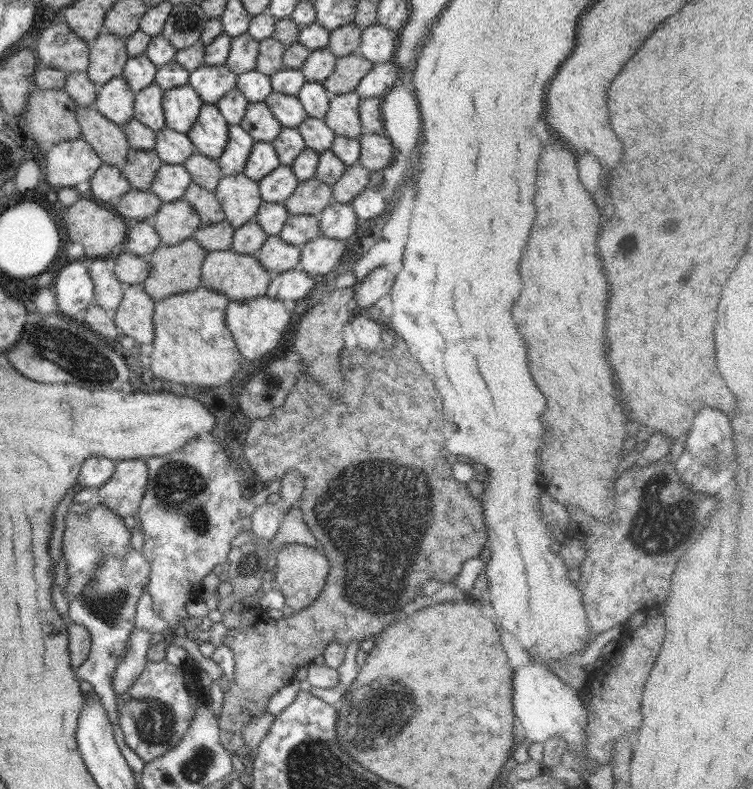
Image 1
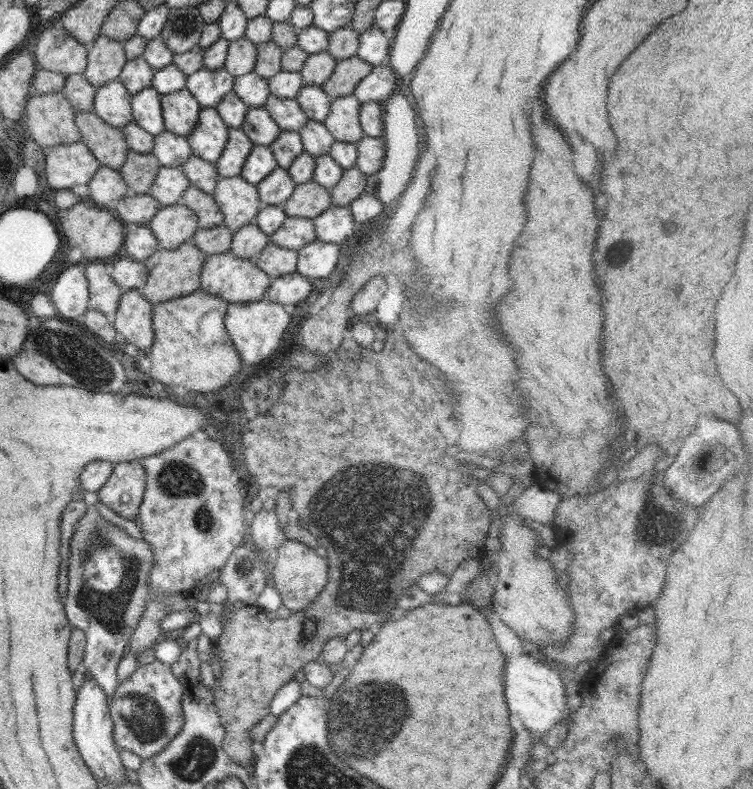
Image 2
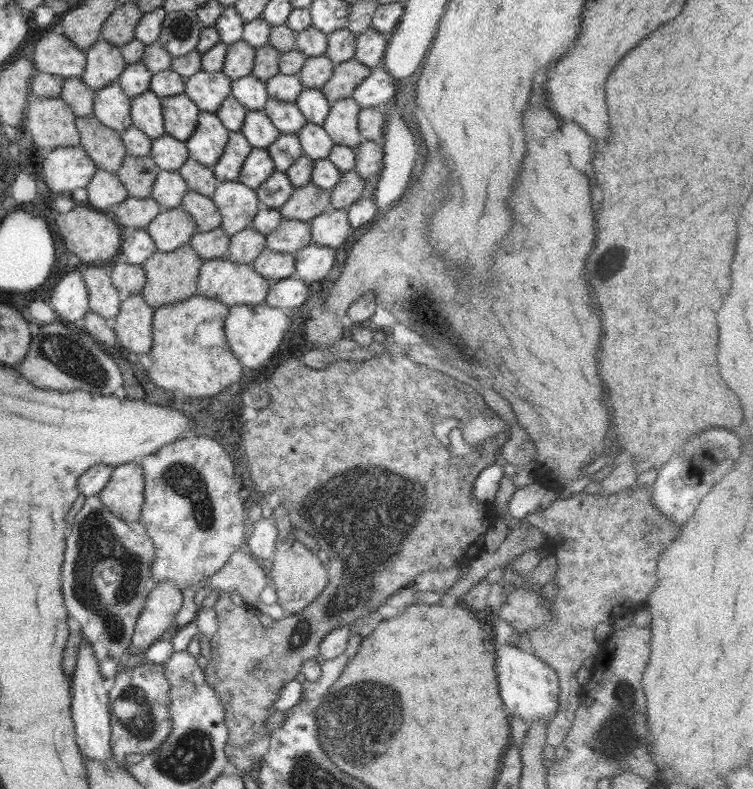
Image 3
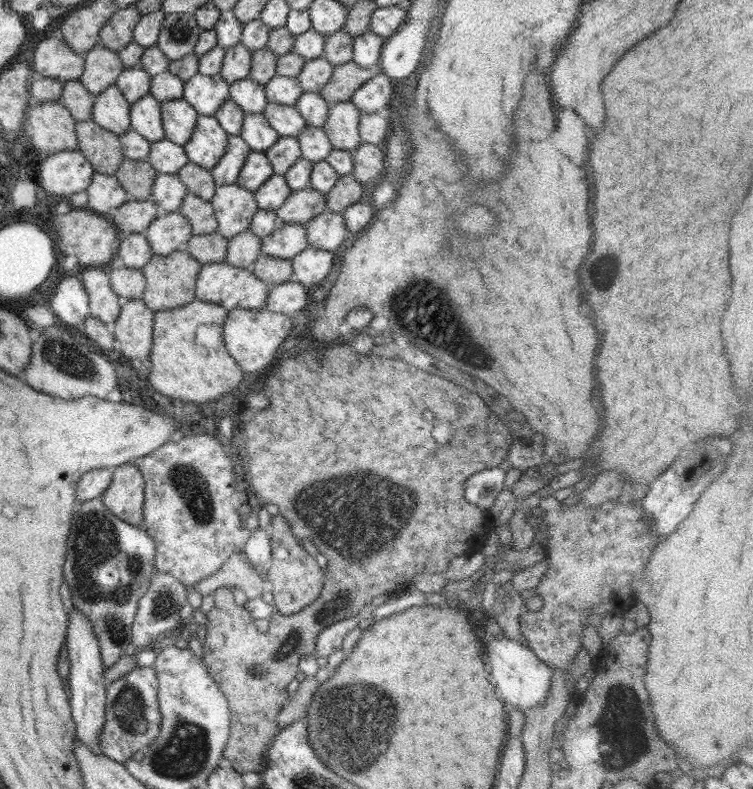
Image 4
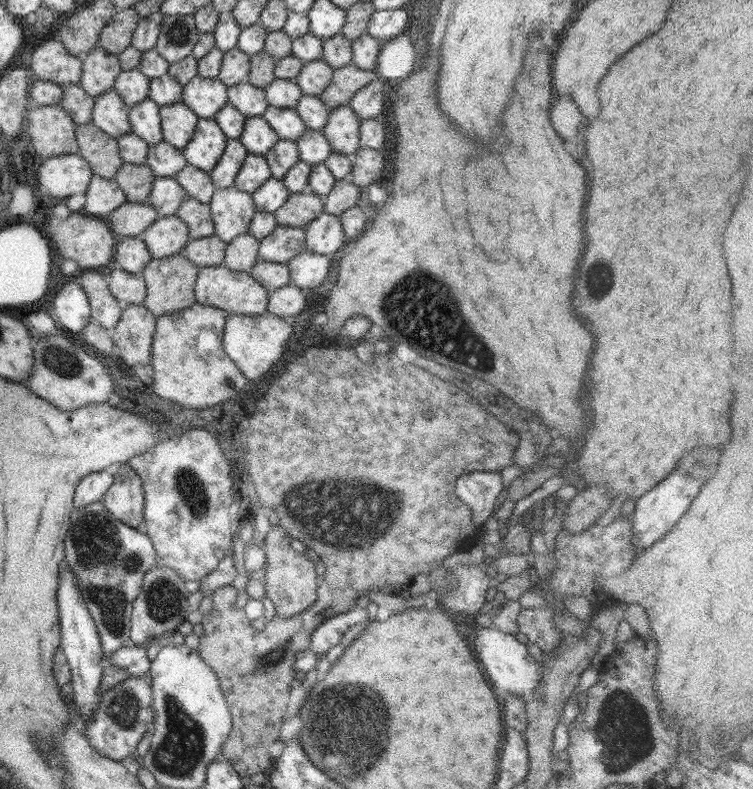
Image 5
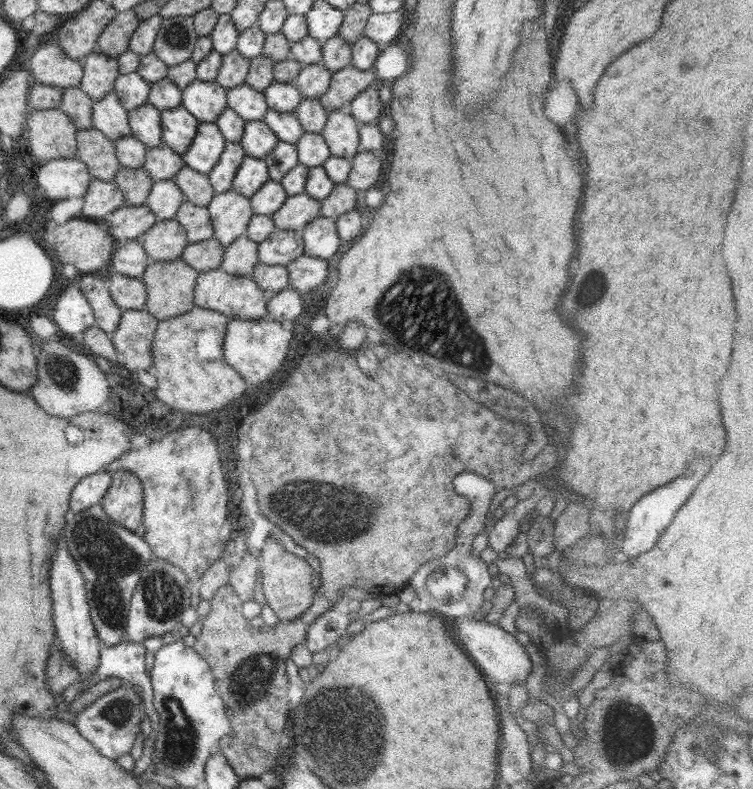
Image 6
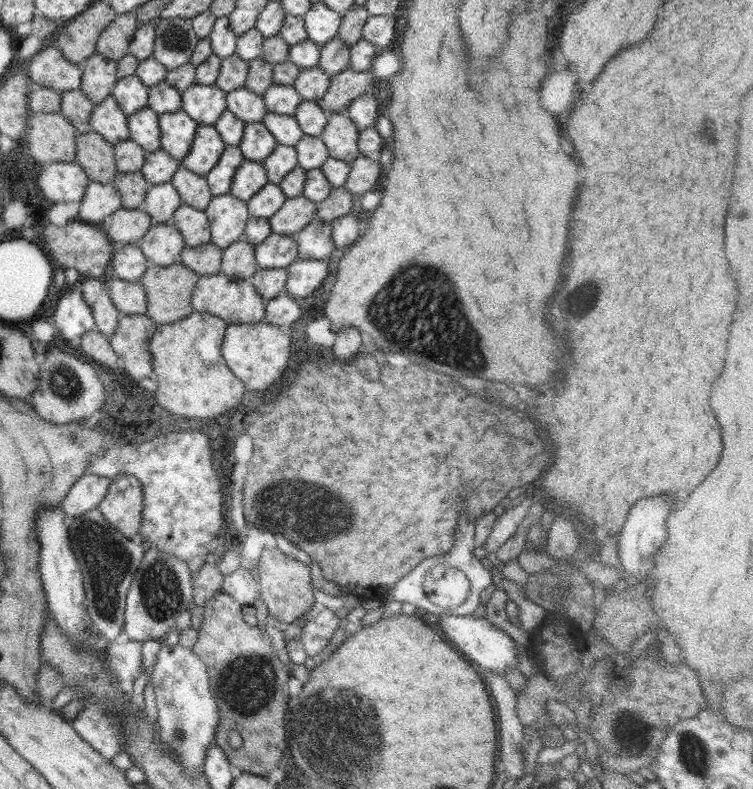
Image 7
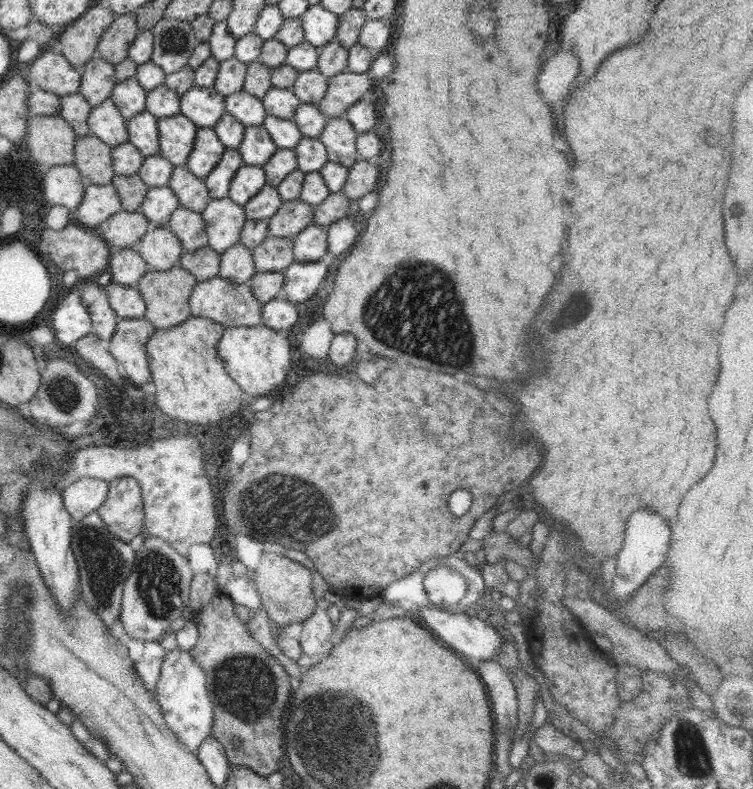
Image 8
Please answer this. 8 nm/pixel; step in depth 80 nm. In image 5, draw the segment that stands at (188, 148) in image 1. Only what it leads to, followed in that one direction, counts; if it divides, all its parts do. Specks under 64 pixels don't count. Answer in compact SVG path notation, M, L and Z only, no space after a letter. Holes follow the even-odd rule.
M166 143L149 146L145 163L155 177L176 177L188 165L183 150Z

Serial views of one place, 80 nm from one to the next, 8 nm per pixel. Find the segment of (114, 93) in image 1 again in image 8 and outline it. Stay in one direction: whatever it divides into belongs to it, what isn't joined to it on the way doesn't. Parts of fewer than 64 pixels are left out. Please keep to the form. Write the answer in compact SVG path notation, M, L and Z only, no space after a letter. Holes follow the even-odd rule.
M107 98L93 107L87 123L91 131L90 135L100 138L100 141L112 148L129 142L126 121L114 101Z

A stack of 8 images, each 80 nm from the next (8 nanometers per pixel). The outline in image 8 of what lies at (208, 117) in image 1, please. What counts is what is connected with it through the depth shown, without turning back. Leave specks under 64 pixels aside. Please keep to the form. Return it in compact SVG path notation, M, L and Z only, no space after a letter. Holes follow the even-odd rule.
M197 128L194 147L184 168L205 180L222 159L224 150L213 128Z

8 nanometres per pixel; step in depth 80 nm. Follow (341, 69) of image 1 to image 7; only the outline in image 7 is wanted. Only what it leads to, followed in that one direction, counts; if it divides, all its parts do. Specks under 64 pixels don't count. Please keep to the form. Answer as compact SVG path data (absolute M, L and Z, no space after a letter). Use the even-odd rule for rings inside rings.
M350 68L331 75L328 90L317 103L327 114L343 113L355 98L370 91L372 80L377 79L371 71L356 72Z

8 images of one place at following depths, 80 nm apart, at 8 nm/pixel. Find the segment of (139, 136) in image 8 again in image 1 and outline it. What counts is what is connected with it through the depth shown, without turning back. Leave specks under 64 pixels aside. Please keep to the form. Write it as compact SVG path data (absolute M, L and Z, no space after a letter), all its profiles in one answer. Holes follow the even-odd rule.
M156 83L135 93L134 112L135 119L139 120L144 126L152 128L152 131L163 130L165 127L164 109L162 106L162 90Z

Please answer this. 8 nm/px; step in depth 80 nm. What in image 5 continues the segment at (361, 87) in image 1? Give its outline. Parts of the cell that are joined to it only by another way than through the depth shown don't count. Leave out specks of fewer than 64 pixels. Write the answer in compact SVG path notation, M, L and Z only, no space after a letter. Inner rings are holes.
M378 76L359 90L349 102L349 107L360 119L379 118L384 110L384 84Z

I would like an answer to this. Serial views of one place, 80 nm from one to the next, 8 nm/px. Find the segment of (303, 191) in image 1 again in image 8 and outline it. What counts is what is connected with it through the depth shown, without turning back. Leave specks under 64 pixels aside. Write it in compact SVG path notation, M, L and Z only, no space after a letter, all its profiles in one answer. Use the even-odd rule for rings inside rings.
M295 199L283 202L266 223L269 234L278 238L294 238L313 222L314 206Z

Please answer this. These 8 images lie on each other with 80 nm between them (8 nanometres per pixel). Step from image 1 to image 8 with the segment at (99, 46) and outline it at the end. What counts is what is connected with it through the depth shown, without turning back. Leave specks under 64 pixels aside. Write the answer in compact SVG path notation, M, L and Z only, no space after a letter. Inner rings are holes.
M95 55L82 66L79 93L95 107L111 98L116 83L115 65Z

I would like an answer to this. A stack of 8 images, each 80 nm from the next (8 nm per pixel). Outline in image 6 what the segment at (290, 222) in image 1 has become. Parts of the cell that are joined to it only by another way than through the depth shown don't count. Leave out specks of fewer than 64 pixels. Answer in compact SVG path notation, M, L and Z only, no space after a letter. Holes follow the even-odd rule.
M276 229L270 236L259 242L259 262L270 266L286 266L304 254L302 230Z

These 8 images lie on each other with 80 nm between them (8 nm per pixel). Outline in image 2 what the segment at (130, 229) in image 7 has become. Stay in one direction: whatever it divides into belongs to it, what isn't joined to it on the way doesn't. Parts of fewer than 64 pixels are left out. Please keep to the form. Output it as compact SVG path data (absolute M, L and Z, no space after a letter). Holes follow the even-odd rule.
M129 193L120 200L112 201L109 208L126 225L129 223L148 225L162 206L150 194Z

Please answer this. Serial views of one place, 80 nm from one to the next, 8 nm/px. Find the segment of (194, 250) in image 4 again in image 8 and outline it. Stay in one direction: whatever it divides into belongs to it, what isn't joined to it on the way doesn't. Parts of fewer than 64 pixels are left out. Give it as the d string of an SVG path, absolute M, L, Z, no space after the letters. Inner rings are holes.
M210 245L198 248L194 252L184 251L178 266L186 269L197 281L214 278L219 273L221 254Z

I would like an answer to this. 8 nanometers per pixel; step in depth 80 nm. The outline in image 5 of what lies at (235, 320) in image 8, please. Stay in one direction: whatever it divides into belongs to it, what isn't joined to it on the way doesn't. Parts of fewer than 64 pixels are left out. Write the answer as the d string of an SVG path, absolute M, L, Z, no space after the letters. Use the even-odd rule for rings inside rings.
M224 265L199 267L195 285L195 302L215 306L229 314L255 316L267 311L269 293L248 272L234 272Z

